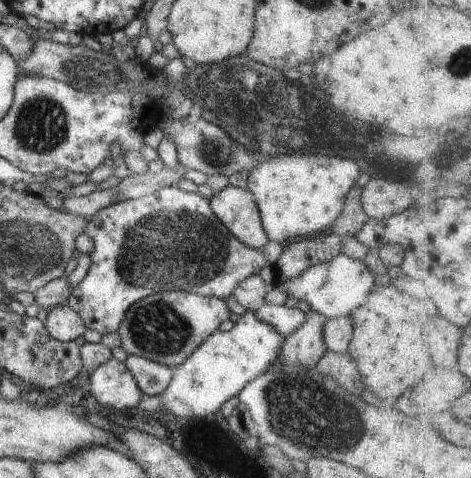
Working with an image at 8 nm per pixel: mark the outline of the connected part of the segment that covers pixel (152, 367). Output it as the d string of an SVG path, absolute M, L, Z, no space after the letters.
M130 355L125 364L144 396L162 395L168 382L172 380L174 367L137 355Z

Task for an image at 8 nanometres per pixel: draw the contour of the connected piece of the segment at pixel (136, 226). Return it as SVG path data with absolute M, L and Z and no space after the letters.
M176 185L98 210L88 219L84 233L94 240L92 264L82 282L71 290L68 306L82 318L86 329L96 330L101 335L117 333L132 304L152 292L182 290L224 299L232 295L240 282L260 274L269 265L263 249L246 246L225 228L212 211L210 199L184 192Z

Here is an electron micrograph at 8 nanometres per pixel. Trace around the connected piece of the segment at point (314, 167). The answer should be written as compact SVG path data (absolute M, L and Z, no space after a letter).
M320 154L279 155L250 171L247 190L256 196L268 240L285 246L329 231L342 213L345 198L360 175L358 164L346 158Z

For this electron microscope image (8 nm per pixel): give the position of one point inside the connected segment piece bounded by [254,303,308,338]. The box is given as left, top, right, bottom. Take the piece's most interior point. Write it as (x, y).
(285, 320)

